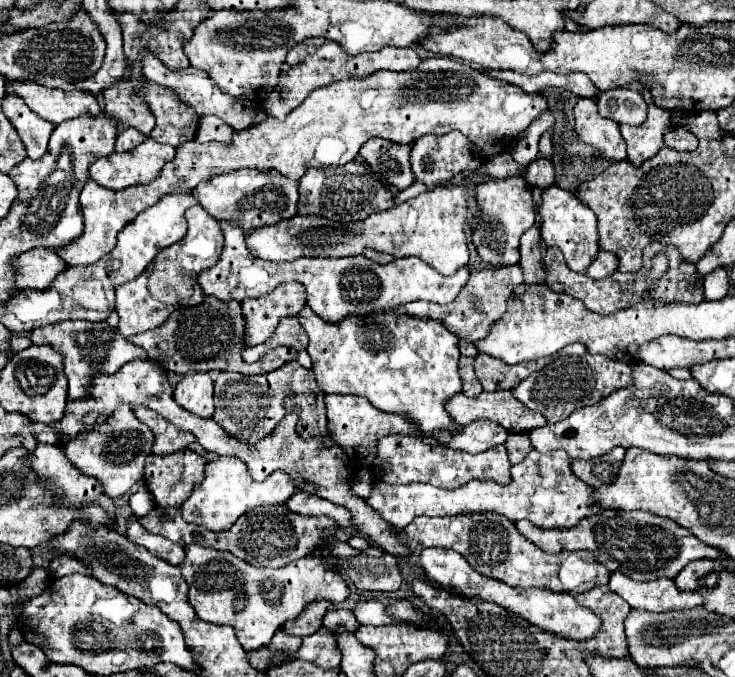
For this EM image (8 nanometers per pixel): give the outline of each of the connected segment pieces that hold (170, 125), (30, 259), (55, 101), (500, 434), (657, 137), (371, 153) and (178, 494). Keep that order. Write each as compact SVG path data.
M144 83L138 89L138 95L156 118L154 131L150 133L152 139L172 147L194 139L200 117L192 111L192 107L180 103L174 91L168 91L168 87L160 87L156 83Z
M34 249L26 255L20 255L14 263L18 275L18 289L48 289L52 281L66 269L66 263L50 249Z
M10 81L6 91L12 91L24 99L24 103L44 117L46 121L58 125L66 119L74 119L80 115L92 115L98 117L102 113L102 105L98 101L98 95L92 95L88 91L72 89L72 91L62 91L62 89L50 89L38 83L20 83L20 81Z
M476 421L470 423L460 435L454 435L452 439L442 439L442 445L450 445L452 449L458 451L468 451L468 453L482 453L490 447L496 447L500 443L506 443L508 431L500 427L496 421Z
M654 111L648 115L648 123L632 127L632 125L620 125L620 132L626 145L628 145L628 161L632 165L642 165L646 159L654 157L660 147L664 145L662 135L666 129L670 129L672 121L662 111Z
M368 139L360 147L360 157L370 165L370 169L386 183L398 191L414 183L408 157L412 143L394 143L386 139Z
M190 449L168 457L150 455L144 475L146 487L158 507L180 507L204 477L206 459Z

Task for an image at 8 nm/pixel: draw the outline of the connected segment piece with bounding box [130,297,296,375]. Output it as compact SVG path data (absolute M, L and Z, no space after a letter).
M204 297L196 307L176 309L164 327L146 331L144 335L134 335L130 341L144 347L150 355L162 351L164 367L174 373L194 373L194 371L234 371L242 375L260 375L282 367L288 359L296 359L296 351L288 347L270 349L260 361L248 365L242 359L246 337L246 321L242 315L242 305L238 301L220 301L216 297Z

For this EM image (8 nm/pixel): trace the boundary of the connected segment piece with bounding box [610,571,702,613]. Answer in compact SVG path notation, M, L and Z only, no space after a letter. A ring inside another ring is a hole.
M616 571L610 575L610 589L618 593L634 609L646 611L682 611L692 609L702 603L700 595L694 591L680 591L672 579L656 579L648 583L638 583L628 579L624 573Z

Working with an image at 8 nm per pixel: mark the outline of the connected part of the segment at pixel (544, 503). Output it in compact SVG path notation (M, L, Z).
M532 449L520 463L510 467L512 481L508 485L488 483L488 481L470 481L458 489L440 489L430 483L408 483L408 485L390 485L376 483L372 487L366 503L380 513L392 527L406 527L414 517L450 517L458 513L498 513L510 521L528 519L542 529L568 529L574 527L580 519L596 515L600 507L594 501L592 487L580 481L570 469L570 457L562 451L540 453Z

